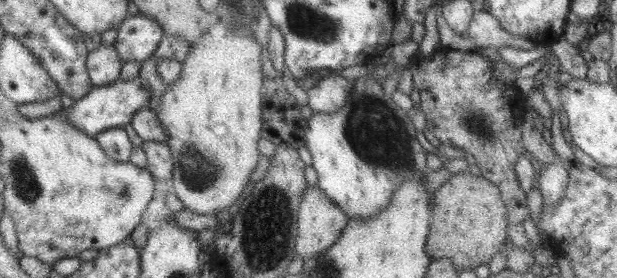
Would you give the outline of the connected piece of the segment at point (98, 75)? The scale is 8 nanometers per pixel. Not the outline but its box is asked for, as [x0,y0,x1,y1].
[84,43,122,86]

